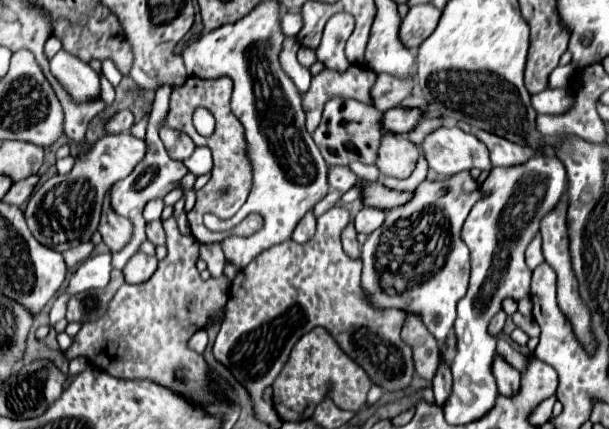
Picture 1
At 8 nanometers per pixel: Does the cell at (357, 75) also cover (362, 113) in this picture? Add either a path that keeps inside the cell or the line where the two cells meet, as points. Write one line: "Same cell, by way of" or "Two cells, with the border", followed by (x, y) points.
Two cells, with the border (312, 135), (320, 125), (324, 106), (331, 97), (344, 97), (345, 99), (360, 101), (362, 104), (373, 105)

